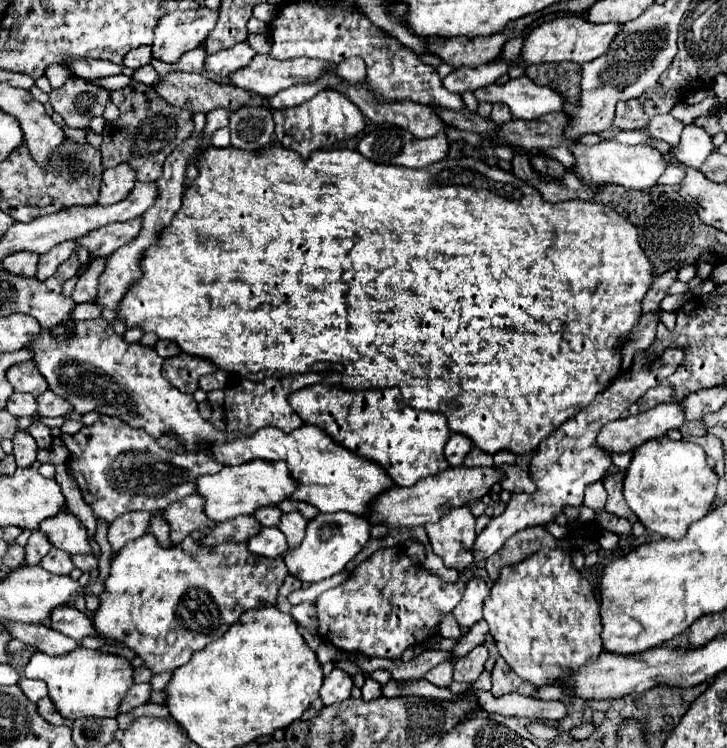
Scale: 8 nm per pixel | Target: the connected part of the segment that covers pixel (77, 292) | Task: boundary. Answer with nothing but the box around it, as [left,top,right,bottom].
[73,258,107,304]

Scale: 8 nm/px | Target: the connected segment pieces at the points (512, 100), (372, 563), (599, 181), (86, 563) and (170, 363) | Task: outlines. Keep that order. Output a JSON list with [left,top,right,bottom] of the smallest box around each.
[[475,76,565,120],[315,546,465,660],[573,142,667,190],[73,554,99,572],[165,354,217,394]]

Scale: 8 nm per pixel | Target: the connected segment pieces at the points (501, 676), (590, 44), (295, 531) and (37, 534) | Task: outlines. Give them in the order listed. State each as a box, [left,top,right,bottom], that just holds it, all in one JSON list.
[[491,658,537,698],[521,16,621,66],[277,512,307,548],[25,530,53,566]]

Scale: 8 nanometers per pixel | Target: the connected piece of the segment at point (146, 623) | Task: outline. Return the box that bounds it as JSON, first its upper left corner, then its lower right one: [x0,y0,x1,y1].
[93,534,287,674]

